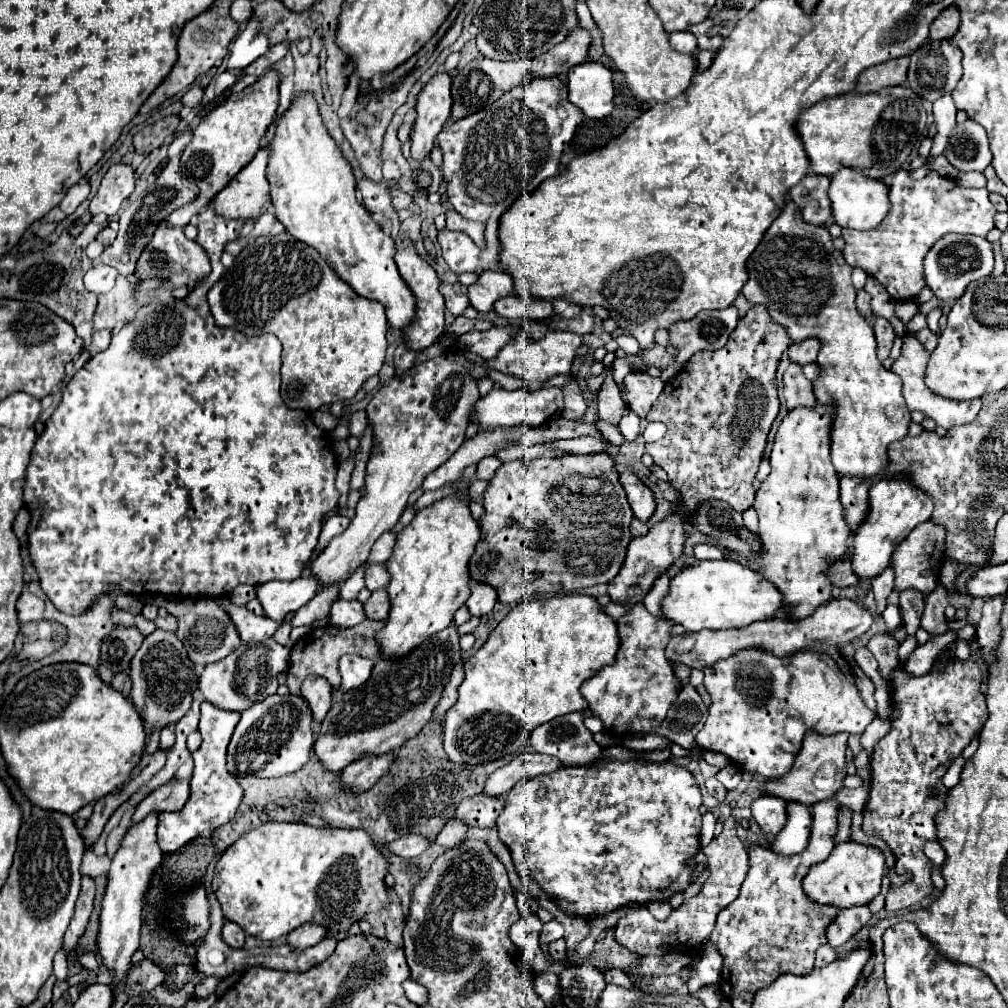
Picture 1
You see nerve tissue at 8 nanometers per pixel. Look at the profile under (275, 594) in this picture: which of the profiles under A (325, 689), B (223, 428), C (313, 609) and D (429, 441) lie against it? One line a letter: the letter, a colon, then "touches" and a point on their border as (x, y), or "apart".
A: apart
B: touches (279, 580)
C: touches (309, 600)
D: touches (314, 578)

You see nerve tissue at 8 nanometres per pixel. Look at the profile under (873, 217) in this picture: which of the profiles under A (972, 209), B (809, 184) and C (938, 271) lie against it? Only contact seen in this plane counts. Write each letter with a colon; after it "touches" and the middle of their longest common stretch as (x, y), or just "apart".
A: touches (881, 220)
B: touches (829, 200)
C: apart

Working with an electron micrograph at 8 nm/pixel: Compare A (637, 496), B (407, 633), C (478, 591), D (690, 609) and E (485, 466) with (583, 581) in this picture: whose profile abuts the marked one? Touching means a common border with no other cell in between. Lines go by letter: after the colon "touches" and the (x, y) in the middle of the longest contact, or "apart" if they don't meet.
A: touches (625, 494)
B: touches (473, 551)
C: touches (487, 585)
D: apart
E: touches (495, 471)

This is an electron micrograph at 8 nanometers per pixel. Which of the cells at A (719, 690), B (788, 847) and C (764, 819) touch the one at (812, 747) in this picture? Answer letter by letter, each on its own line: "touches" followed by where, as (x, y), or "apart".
A: touches (801, 747)
B: touches (799, 803)
C: touches (774, 796)

